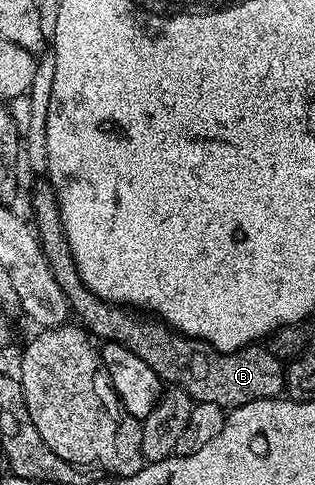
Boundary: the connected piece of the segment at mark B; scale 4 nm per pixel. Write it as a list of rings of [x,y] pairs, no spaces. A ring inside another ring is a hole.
[[[42,181],[42,183],[34,185],[33,192],[29,195],[29,207],[33,210],[31,222],[37,232],[37,240],[41,243],[43,253],[47,257],[47,265],[51,269],[55,281],[59,281],[59,289],[63,289],[63,293],[69,302],[69,310],[75,316],[76,322],[94,340],[118,343],[127,349],[131,349],[131,353],[135,353],[135,357],[147,361],[147,365],[151,365],[151,369],[155,369],[155,373],[161,378],[162,384],[187,393],[193,398],[194,403],[219,405],[226,409],[232,409],[243,405],[251,405],[251,401],[278,398],[286,390],[286,368],[283,366],[282,360],[272,355],[268,346],[250,345],[241,347],[237,351],[216,351],[213,346],[201,339],[193,339],[189,335],[175,333],[172,327],[158,321],[156,318],[141,317],[145,319],[137,319],[138,312],[136,310],[116,303],[106,303],[104,299],[100,299],[98,295],[91,293],[91,289],[87,289],[87,285],[79,277],[79,269],[75,265],[73,254],[67,245],[57,192],[53,190],[52,183]]]

